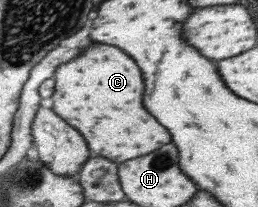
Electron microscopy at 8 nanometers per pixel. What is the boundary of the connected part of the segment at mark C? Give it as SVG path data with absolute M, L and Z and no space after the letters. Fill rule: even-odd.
M91 44L87 50L83 50L81 56L59 66L55 70L53 80L55 80L55 90L50 96L53 100L50 109L85 138L85 142L93 154L119 164L119 162L149 154L149 152L161 148L163 144L171 142L165 128L159 126L155 122L155 118L143 108L143 104L141 104L141 98L143 98L141 72L139 72L137 64L119 48L105 46L105 44Z

